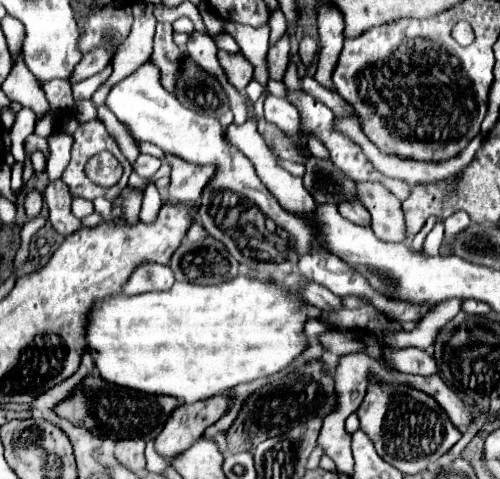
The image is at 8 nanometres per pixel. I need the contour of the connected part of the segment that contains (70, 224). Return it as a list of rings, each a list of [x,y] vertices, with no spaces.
[[[62,180],[48,184],[46,204],[50,210],[50,224],[62,236],[70,236],[82,228],[80,220],[70,212],[70,202],[72,202],[72,196]]]

